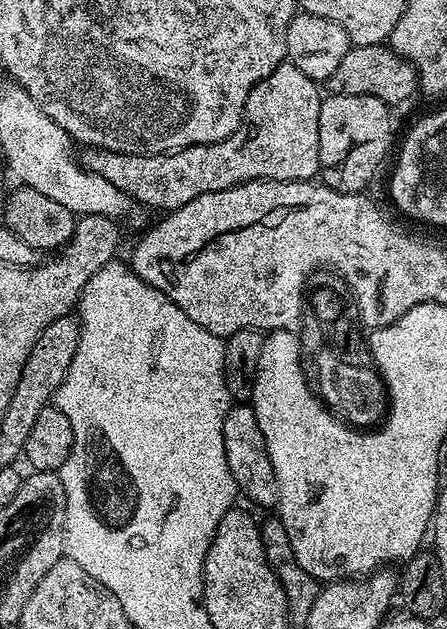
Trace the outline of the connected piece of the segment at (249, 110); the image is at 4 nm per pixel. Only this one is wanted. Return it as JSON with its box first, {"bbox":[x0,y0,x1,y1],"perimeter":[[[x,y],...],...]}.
{"bbox":[79,60,323,212],"perimeter":[[[286,60],[275,68],[275,72],[271,72],[271,76],[259,80],[259,84],[255,84],[255,88],[251,88],[239,128],[231,136],[227,136],[227,140],[213,142],[210,146],[188,146],[182,150],[174,150],[164,154],[110,154],[89,148],[84,151],[85,155],[80,155],[79,161],[86,170],[95,172],[95,176],[103,176],[103,180],[111,180],[111,184],[115,184],[115,188],[119,188],[119,192],[123,192],[126,196],[133,199],[134,203],[140,204],[145,208],[154,206],[155,209],[161,210],[157,212],[178,210],[183,208],[183,204],[191,204],[191,200],[195,200],[195,196],[203,196],[207,192],[219,192],[244,182],[260,182],[262,180],[271,182],[307,182],[316,179],[321,168],[319,164],[319,108],[321,107],[323,94],[322,91],[319,92],[317,90],[320,90],[318,83],[307,76],[303,76],[303,72],[299,72],[299,68],[295,68],[292,62]]]}

